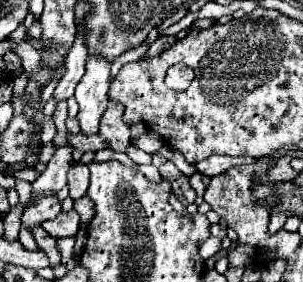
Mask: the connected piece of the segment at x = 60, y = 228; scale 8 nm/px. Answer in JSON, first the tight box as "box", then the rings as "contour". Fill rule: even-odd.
{"box":[41,211,80,237],"contour":[[[77,211],[69,213],[59,213],[55,219],[49,219],[41,223],[41,227],[51,233],[53,237],[73,237],[80,228],[80,217]]]}

